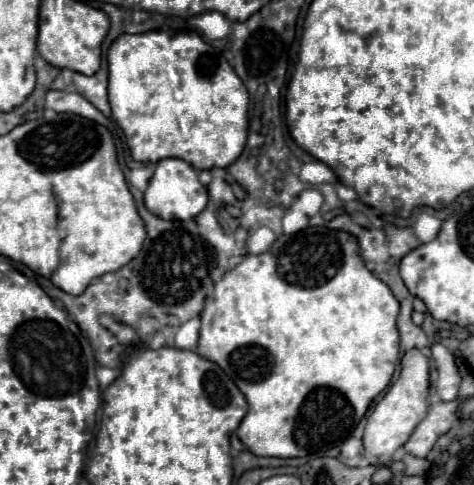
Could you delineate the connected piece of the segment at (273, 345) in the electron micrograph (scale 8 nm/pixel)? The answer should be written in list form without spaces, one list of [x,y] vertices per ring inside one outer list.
[[[307,227],[293,235],[279,235],[267,253],[245,255],[239,265],[227,271],[223,279],[213,287],[211,295],[207,295],[205,299],[201,311],[201,333],[197,351],[209,361],[215,361],[235,381],[235,385],[239,385],[241,393],[247,397],[249,411],[237,429],[237,437],[249,447],[249,451],[259,457],[307,457],[307,455],[323,455],[333,445],[343,443],[357,427],[361,417],[367,413],[371,401],[389,385],[395,373],[395,363],[399,359],[399,331],[395,325],[399,307],[401,305],[391,293],[391,289],[365,267],[359,255],[357,237],[327,227]]]

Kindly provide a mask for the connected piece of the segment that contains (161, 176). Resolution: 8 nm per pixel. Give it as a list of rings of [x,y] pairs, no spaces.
[[[177,157],[161,159],[155,165],[151,177],[151,213],[159,213],[159,217],[167,217],[167,221],[171,219],[187,221],[191,217],[197,217],[207,207],[207,187],[199,183],[197,175],[199,173],[183,159]]]

